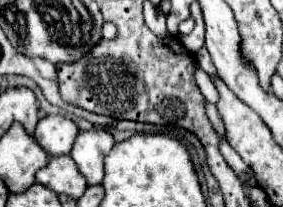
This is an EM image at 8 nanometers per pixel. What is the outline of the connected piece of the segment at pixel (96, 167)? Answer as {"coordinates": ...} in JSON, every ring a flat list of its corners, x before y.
{"coordinates":[[88,130,76,136,72,146,72,160,88,186,100,184,104,178,104,156,112,150,114,140,106,130]]}

